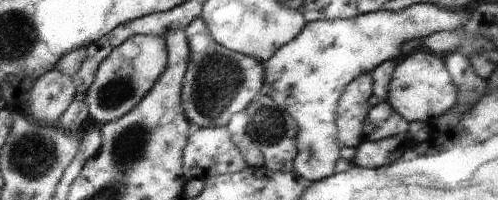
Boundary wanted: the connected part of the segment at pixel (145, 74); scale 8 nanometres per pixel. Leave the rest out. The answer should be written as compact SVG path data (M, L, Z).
M138 34L107 55L85 96L88 113L97 123L103 125L122 119L149 94L167 66L165 43L163 35Z

